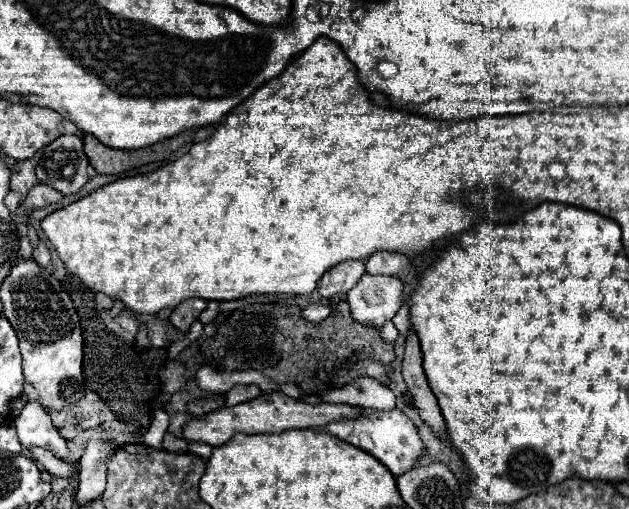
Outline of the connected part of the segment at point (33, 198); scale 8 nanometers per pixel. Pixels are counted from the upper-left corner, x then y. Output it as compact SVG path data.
M37 184L29 194L27 198L23 200L23 206L21 210L23 212L29 212L29 210L35 210L35 208L45 208L45 206L51 206L51 204L57 204L63 200L63 194L47 184Z

